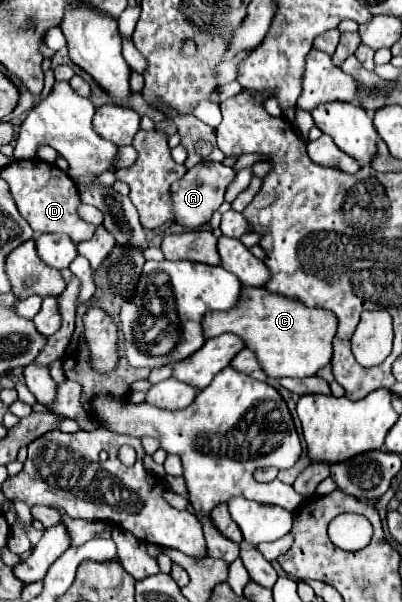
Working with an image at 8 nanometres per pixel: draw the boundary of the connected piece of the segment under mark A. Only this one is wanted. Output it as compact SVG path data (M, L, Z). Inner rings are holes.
M202 162L194 168L190 168L182 180L174 182L170 192L172 192L172 212L174 212L174 222L182 224L188 230L196 230L210 222L212 212L218 210L218 206L224 202L224 192L228 184L234 180L234 170L218 164L218 162Z

